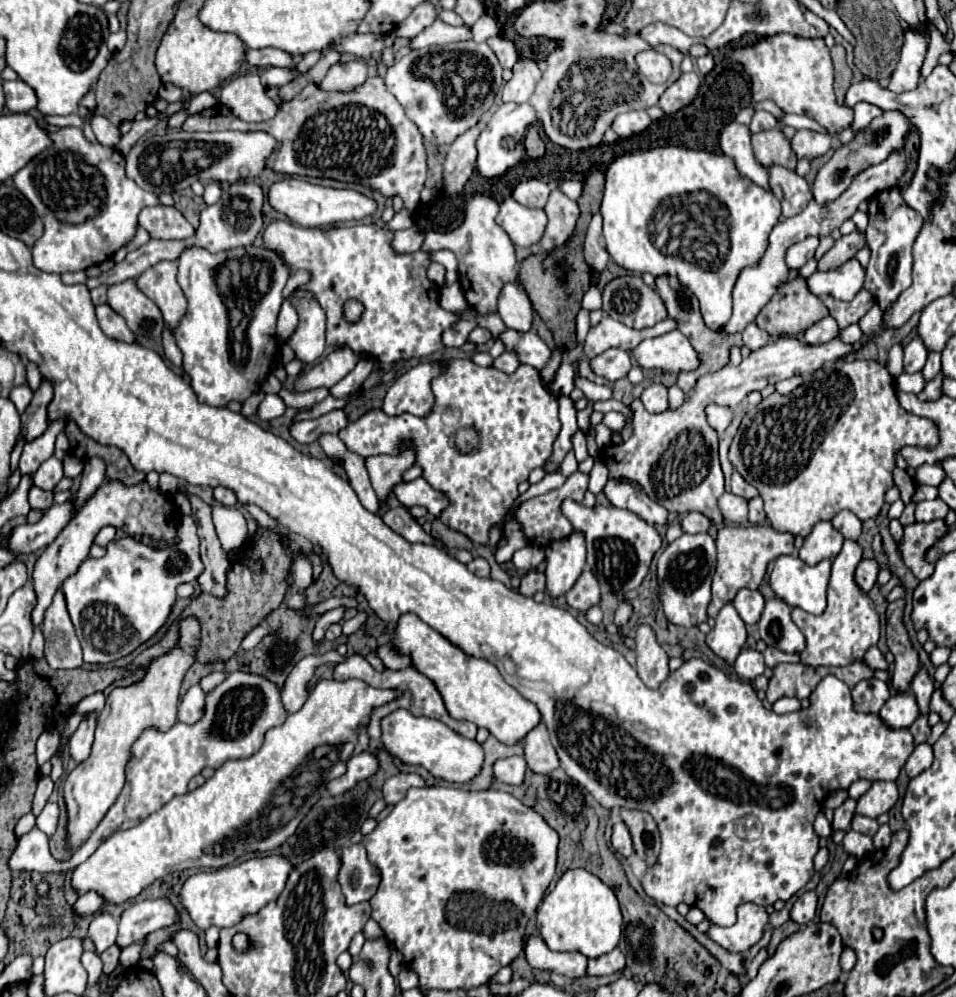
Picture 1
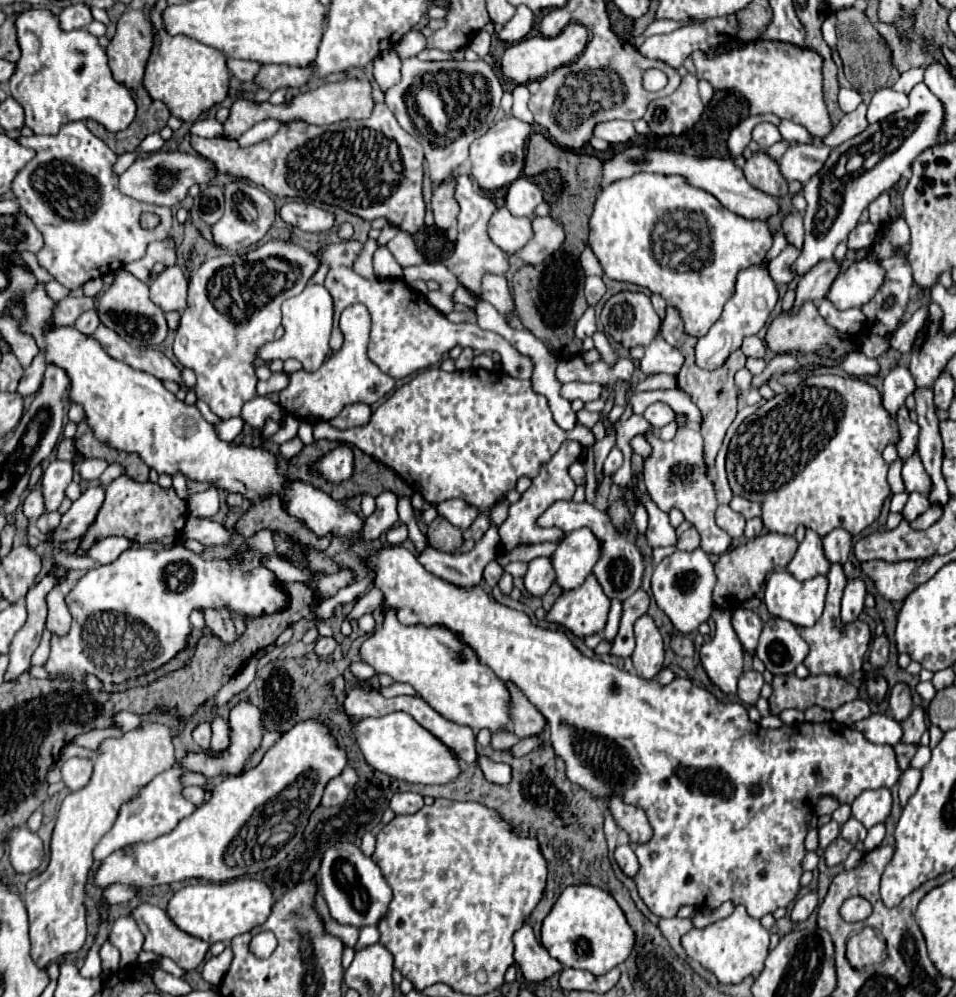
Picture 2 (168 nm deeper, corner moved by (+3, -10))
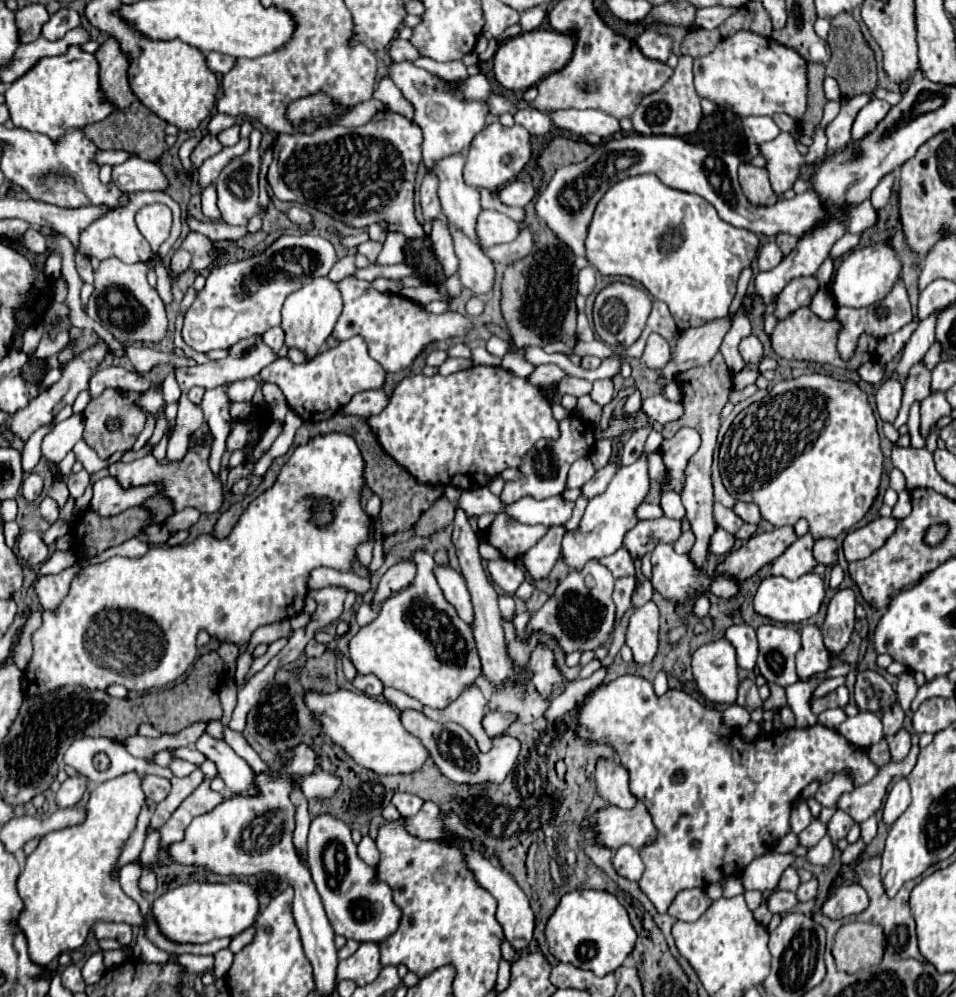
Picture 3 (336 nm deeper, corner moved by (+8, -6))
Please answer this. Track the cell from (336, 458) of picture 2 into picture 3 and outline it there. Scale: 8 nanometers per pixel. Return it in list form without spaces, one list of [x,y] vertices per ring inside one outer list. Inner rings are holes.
[[[332,432],[332,434],[326,434],[326,436],[314,436],[306,444],[302,444],[294,450],[290,460],[282,466],[274,486],[268,488],[266,492],[262,492],[258,498],[254,498],[248,504],[248,508],[242,512],[240,520],[236,522],[234,530],[226,538],[218,540],[212,534],[202,534],[196,540],[192,540],[190,544],[182,544],[182,546],[174,546],[174,548],[172,546],[150,546],[148,554],[142,556],[142,558],[112,556],[104,562],[80,568],[80,574],[76,574],[76,578],[72,580],[68,596],[62,600],[62,604],[54,612],[44,612],[42,626],[32,634],[34,654],[32,654],[32,658],[30,658],[30,662],[24,670],[24,676],[22,676],[24,694],[26,696],[44,696],[44,694],[50,694],[52,690],[58,690],[62,686],[84,686],[88,690],[106,690],[112,684],[122,684],[130,692],[144,692],[144,690],[150,690],[150,688],[162,688],[162,686],[178,680],[194,664],[194,660],[196,660],[196,636],[198,636],[200,630],[206,630],[218,642],[232,642],[232,644],[240,646],[240,644],[250,642],[250,636],[254,634],[256,628],[300,614],[302,608],[304,608],[306,592],[308,592],[310,572],[314,568],[320,568],[320,566],[334,568],[334,570],[340,570],[340,572],[350,572],[354,562],[356,562],[356,546],[360,546],[360,542],[368,540],[368,530],[372,530],[372,518],[366,514],[366,510],[360,504],[362,488],[366,486],[364,466],[366,466],[366,462],[364,462],[360,448],[358,448],[358,444],[352,436],[340,434],[340,432]],[[320,500],[330,500],[330,504],[334,508],[334,518],[324,528],[320,528],[314,522],[316,504]]]

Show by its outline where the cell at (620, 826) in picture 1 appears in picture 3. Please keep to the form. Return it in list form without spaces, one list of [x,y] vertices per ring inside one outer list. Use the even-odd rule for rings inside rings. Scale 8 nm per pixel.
[[[622,846],[616,850],[614,854],[614,860],[612,860],[616,872],[622,876],[622,878],[628,878],[628,880],[640,880],[642,878],[642,872],[644,872],[644,862],[638,854],[638,850],[634,850],[632,846]]]

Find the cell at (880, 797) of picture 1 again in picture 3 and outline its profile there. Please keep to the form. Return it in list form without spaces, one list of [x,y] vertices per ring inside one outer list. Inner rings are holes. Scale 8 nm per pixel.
[[[912,746],[910,754],[902,762],[890,762],[882,766],[876,778],[872,778],[872,782],[858,786],[854,792],[842,794],[838,800],[838,808],[844,810],[854,822],[864,822],[866,818],[870,818],[882,806],[882,800],[886,796],[886,786],[892,780],[892,776],[896,776],[894,772],[910,772],[916,764],[918,752],[920,748]]]

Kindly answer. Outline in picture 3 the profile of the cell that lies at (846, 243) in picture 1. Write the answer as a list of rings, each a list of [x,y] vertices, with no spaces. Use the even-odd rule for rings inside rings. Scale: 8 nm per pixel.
[[[808,276],[808,278],[794,278],[780,294],[776,300],[776,310],[774,316],[776,320],[784,320],[788,318],[794,310],[798,310],[800,306],[808,306],[812,296],[818,290],[818,280]]]

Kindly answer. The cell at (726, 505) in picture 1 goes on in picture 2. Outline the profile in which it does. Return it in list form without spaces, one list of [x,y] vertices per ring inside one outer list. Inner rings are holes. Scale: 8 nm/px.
[[[719,506],[715,512],[715,520],[717,520],[717,526],[723,528],[731,538],[743,536],[745,518],[741,514],[737,514],[735,510],[731,510],[729,506]]]

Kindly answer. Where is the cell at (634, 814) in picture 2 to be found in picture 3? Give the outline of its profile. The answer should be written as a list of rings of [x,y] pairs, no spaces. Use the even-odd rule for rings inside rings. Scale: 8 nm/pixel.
[[[600,758],[596,764],[596,784],[598,794],[618,808],[632,808],[636,796],[628,788],[628,772],[612,758]]]

